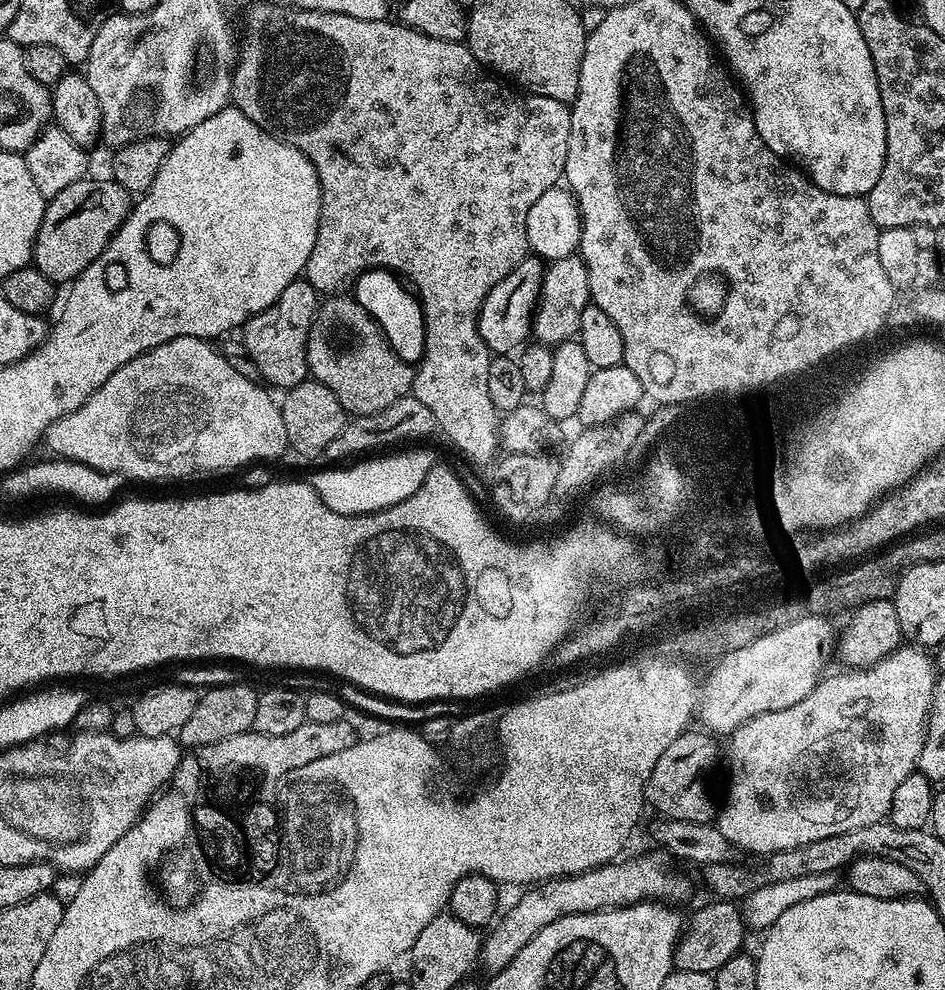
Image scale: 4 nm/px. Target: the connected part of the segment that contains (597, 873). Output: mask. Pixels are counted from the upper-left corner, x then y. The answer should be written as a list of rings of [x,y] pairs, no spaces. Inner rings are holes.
[[[660,850],[654,851],[656,852],[648,852],[645,856],[636,856],[633,860],[620,858],[576,876],[557,876],[555,880],[546,880],[521,891],[524,893],[517,898],[516,905],[491,925],[493,928],[489,936],[483,937],[479,963],[485,964],[489,973],[502,971],[516,957],[518,950],[522,950],[522,946],[526,946],[526,942],[538,934],[538,930],[550,926],[550,922],[563,916],[597,912],[602,908],[624,908],[628,904],[639,904],[641,900],[676,902],[672,900],[686,899],[688,880],[682,873],[676,872],[673,857]]]

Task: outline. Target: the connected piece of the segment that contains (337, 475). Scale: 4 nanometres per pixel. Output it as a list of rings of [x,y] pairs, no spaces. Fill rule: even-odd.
[[[416,446],[414,450],[406,452],[390,452],[387,454],[380,454],[371,458],[366,458],[357,461],[356,464],[348,469],[344,466],[338,466],[336,470],[320,470],[308,478],[308,483],[312,489],[322,499],[323,504],[330,510],[334,510],[338,514],[346,514],[347,516],[358,516],[366,513],[380,512],[382,509],[389,508],[396,505],[398,502],[404,501],[406,498],[414,494],[422,482],[426,480],[426,475],[430,470],[437,465],[435,452],[430,448],[420,448],[424,446]]]

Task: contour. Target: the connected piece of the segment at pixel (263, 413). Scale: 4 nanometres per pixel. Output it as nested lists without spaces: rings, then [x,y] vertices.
[[[174,338],[174,342],[166,342],[149,352],[143,352],[138,358],[126,362],[106,382],[95,394],[88,399],[77,412],[66,414],[62,418],[55,420],[44,432],[43,443],[48,444],[48,448],[53,457],[61,460],[77,460],[94,470],[103,472],[117,472],[122,474],[129,481],[132,480],[184,480],[187,476],[196,476],[199,472],[224,472],[227,468],[240,468],[243,464],[252,464],[255,460],[276,460],[283,452],[289,451],[288,439],[286,438],[286,426],[282,422],[280,405],[277,397],[272,397],[263,383],[246,378],[240,372],[235,363],[232,364],[220,352],[212,349],[213,345],[207,340],[198,338]]]

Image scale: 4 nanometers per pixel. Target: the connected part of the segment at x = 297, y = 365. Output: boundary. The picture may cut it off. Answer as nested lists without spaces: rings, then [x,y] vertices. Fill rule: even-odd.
[[[301,278],[290,282],[290,286],[282,290],[280,297],[270,307],[243,325],[243,351],[252,359],[254,366],[258,366],[260,380],[265,385],[287,390],[309,379],[306,346],[317,307],[318,293],[308,280]]]

